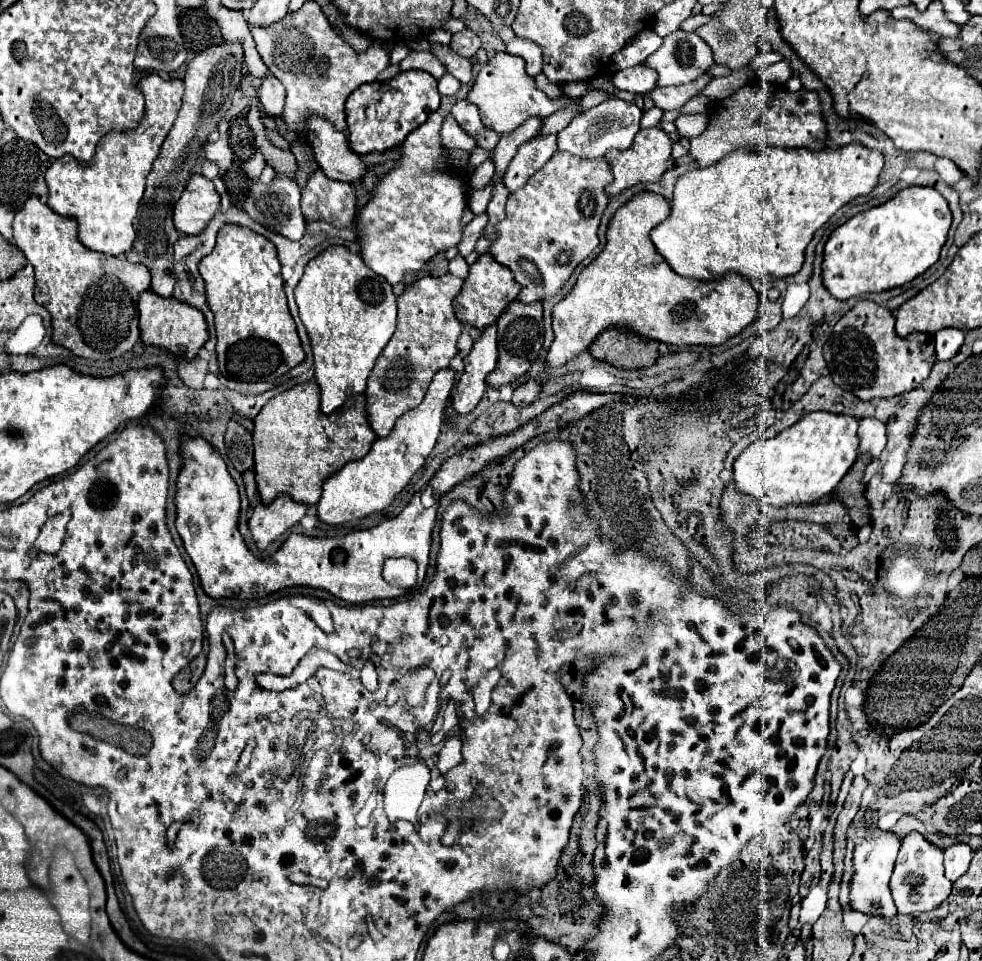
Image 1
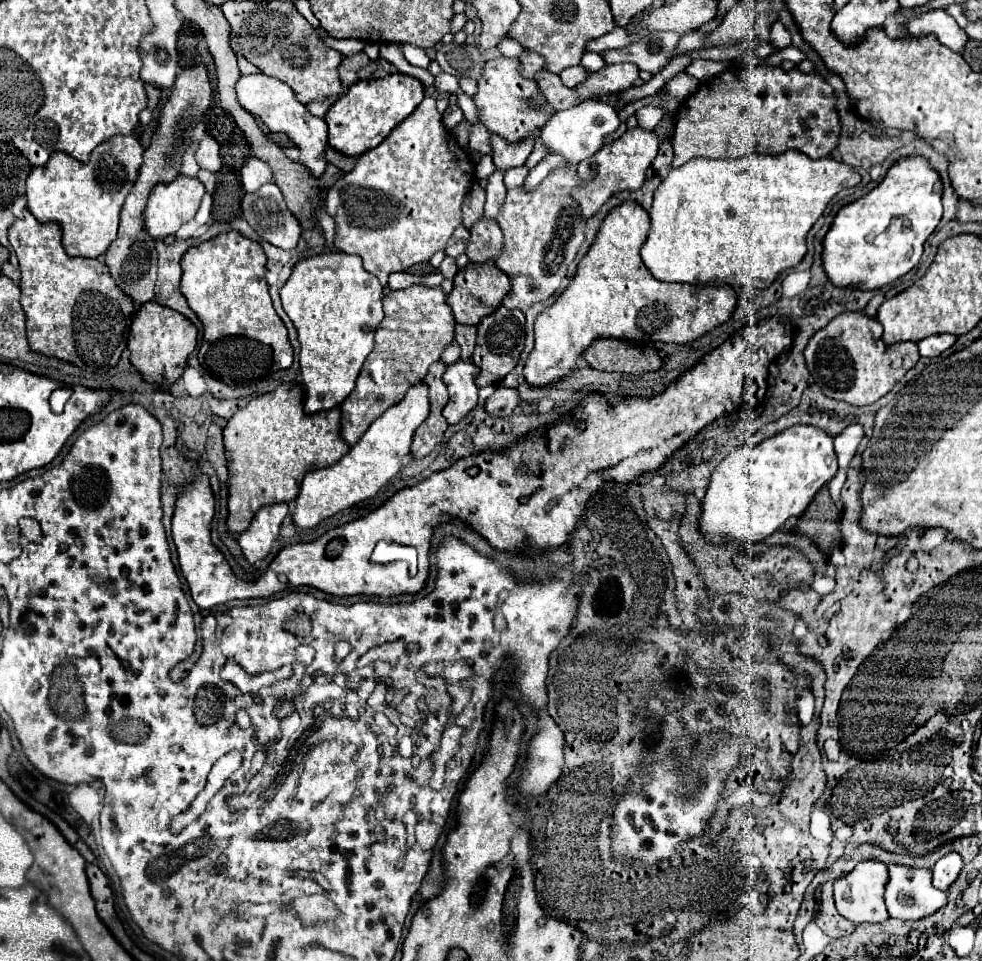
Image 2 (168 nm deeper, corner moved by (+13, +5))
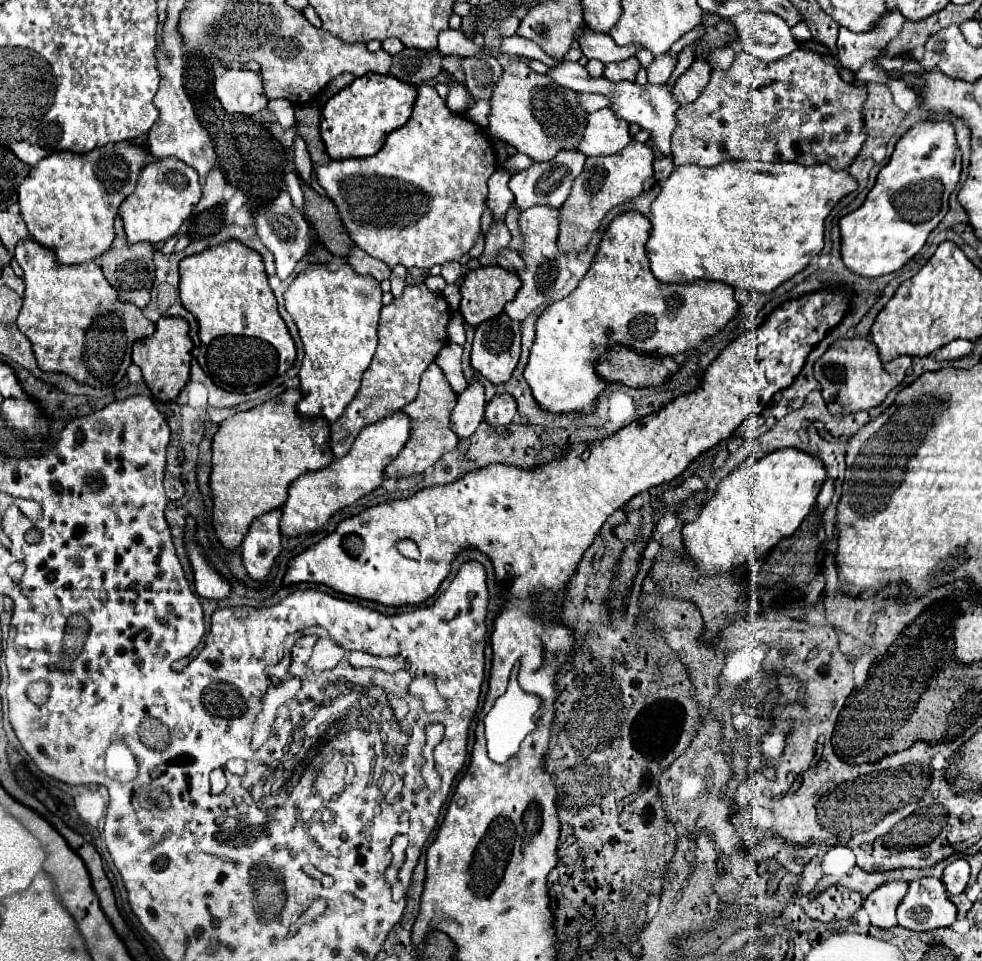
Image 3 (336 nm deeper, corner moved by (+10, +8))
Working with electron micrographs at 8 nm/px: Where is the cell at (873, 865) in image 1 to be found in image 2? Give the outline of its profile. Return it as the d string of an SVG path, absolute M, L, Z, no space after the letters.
M859 862L855 866L853 872L849 872L847 876L835 880L835 906L839 910L839 914L843 918L847 918L853 924L863 924L863 922L885 922L889 918L889 912L885 908L885 886L889 882L889 874L887 874L887 866L881 862Z

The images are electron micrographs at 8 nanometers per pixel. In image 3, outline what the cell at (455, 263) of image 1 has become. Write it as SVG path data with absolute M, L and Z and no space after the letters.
M458 261L442 265L442 277L446 279L446 283L456 283L458 277L460 277L460 273L462 273L462 269L460 269Z

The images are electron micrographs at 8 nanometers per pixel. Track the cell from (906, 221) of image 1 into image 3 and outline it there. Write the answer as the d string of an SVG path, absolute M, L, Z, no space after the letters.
M918 123L898 143L890 161L880 169L876 185L864 203L840 219L840 255L844 265L862 277L882 277L900 271L926 243L932 229L948 211L948 197L960 179L962 153L956 145L954 127L950 123Z

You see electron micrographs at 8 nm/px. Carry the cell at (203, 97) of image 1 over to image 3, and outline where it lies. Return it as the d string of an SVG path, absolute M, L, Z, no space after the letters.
M116 217L116 239L112 247L100 257L100 267L108 279L108 283L118 291L118 299L134 303L136 307L144 309L150 301L150 291L154 285L154 245L152 243L130 243L124 233L122 217Z

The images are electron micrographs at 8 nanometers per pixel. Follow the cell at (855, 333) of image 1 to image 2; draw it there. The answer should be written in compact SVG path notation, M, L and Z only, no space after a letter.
M839 314L839 318L833 318L823 330L819 330L819 334L815 334L807 348L805 348L805 360L807 360L807 370L813 376L815 384L823 390L825 396L835 398L835 400L843 400L849 402L853 406L867 406L877 402L881 396L885 396L895 382L899 382L907 370L911 370L917 360L919 360L919 352L917 352L917 344L915 342L903 342L899 346L887 346L881 340L881 326L875 318L869 318L865 314Z

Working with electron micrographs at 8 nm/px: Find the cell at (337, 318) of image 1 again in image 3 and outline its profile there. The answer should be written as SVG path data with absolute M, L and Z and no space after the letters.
M310 263L296 275L284 293L286 311L298 325L304 343L304 361L300 367L302 399L298 413L304 417L326 417L334 423L354 399L362 373L368 369L376 347L376 327L382 311L382 287L372 275L360 275L352 265L342 263L336 271L322 263Z

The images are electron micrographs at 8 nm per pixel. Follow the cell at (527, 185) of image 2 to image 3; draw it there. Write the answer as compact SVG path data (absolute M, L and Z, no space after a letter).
M558 151L558 155L554 159L534 163L532 167L516 173L510 179L510 189L516 197L518 211L524 211L526 207L532 207L532 205L538 205L538 203L550 205L550 207L560 207L570 193L572 181L580 175L584 161L586 161L586 155L580 153L580 151Z

